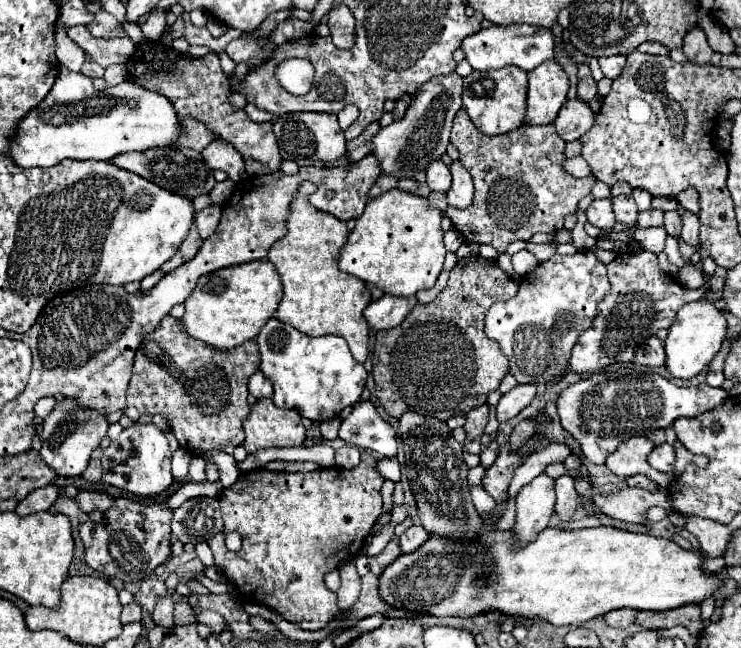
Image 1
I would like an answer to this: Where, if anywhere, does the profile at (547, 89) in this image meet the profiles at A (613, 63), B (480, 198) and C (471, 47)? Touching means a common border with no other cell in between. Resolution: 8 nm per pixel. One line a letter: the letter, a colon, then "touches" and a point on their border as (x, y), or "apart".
A: apart
B: touches (537, 125)
C: touches (539, 64)

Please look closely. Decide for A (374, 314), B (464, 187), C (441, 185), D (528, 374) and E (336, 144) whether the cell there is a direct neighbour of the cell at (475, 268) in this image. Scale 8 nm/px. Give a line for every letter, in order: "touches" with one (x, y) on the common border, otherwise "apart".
A: touches (400, 323)
B: apart
C: apart
D: touches (493, 338)
E: apart

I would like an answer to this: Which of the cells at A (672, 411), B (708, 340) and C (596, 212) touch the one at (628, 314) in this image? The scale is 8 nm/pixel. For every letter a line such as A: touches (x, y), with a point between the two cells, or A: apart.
A: touches (607, 366)
B: touches (681, 307)
C: apart

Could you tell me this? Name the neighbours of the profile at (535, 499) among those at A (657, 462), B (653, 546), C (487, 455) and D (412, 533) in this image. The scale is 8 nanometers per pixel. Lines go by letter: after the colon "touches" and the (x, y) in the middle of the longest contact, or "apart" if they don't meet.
A: apart
B: touches (528, 543)
C: apart
D: apart

